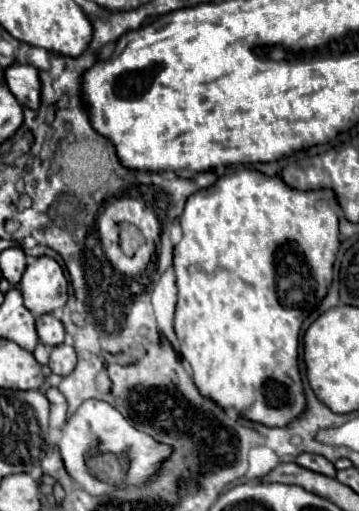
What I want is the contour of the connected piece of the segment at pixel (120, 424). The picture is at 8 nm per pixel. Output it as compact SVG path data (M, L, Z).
M97 399L85 401L67 419L65 427L61 429L61 437L57 441L57 447L61 451L61 457L63 457L63 463L69 471L69 475L75 479L75 483L79 483L91 495L103 495L105 493L105 481L97 479L89 471L87 461L93 459L93 457L89 457L89 453L97 453L97 455L113 453L115 457L125 459L125 463L127 463L125 481L129 481L133 485L147 481L155 473L159 461L163 461L171 453L171 449L167 445L155 443L149 435L145 435L145 433L137 431L133 425L129 425L129 421L115 407L111 407L105 401L97 401Z

